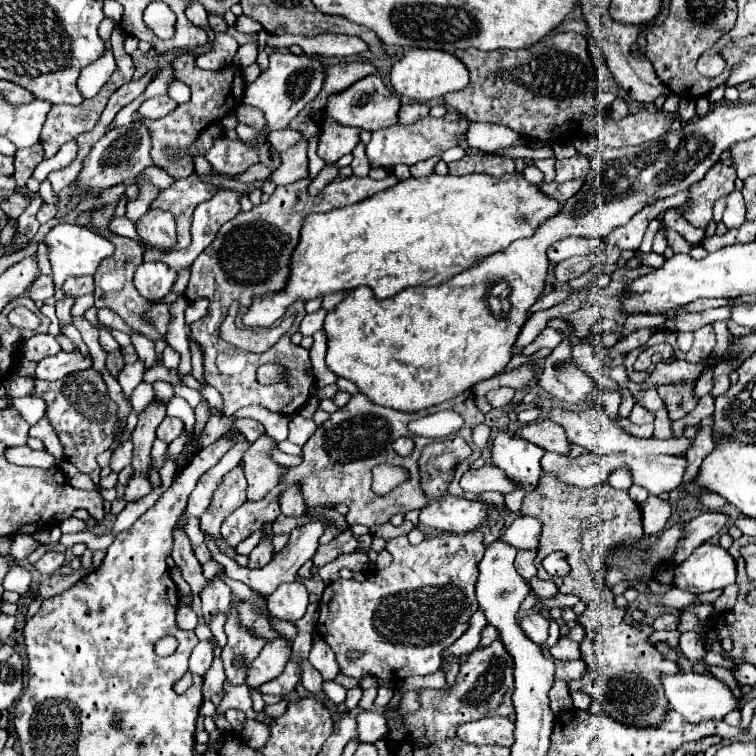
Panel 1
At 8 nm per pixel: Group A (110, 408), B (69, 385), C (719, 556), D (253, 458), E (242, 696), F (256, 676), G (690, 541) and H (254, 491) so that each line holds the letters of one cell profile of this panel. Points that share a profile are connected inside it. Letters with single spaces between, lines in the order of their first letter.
A B
C
D H
E
F
G

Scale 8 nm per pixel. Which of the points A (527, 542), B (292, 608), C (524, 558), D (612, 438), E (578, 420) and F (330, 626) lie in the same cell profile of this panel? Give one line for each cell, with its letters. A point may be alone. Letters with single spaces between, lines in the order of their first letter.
A
B
C
D E
F

